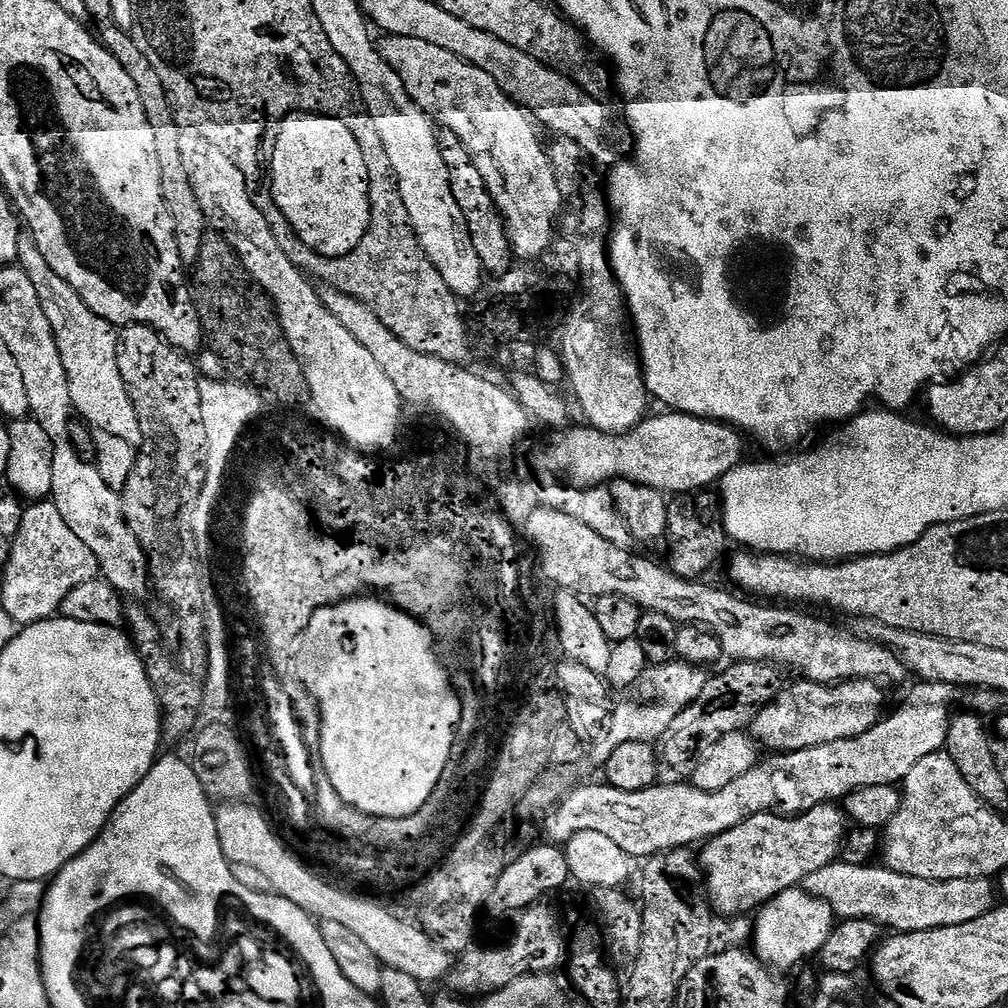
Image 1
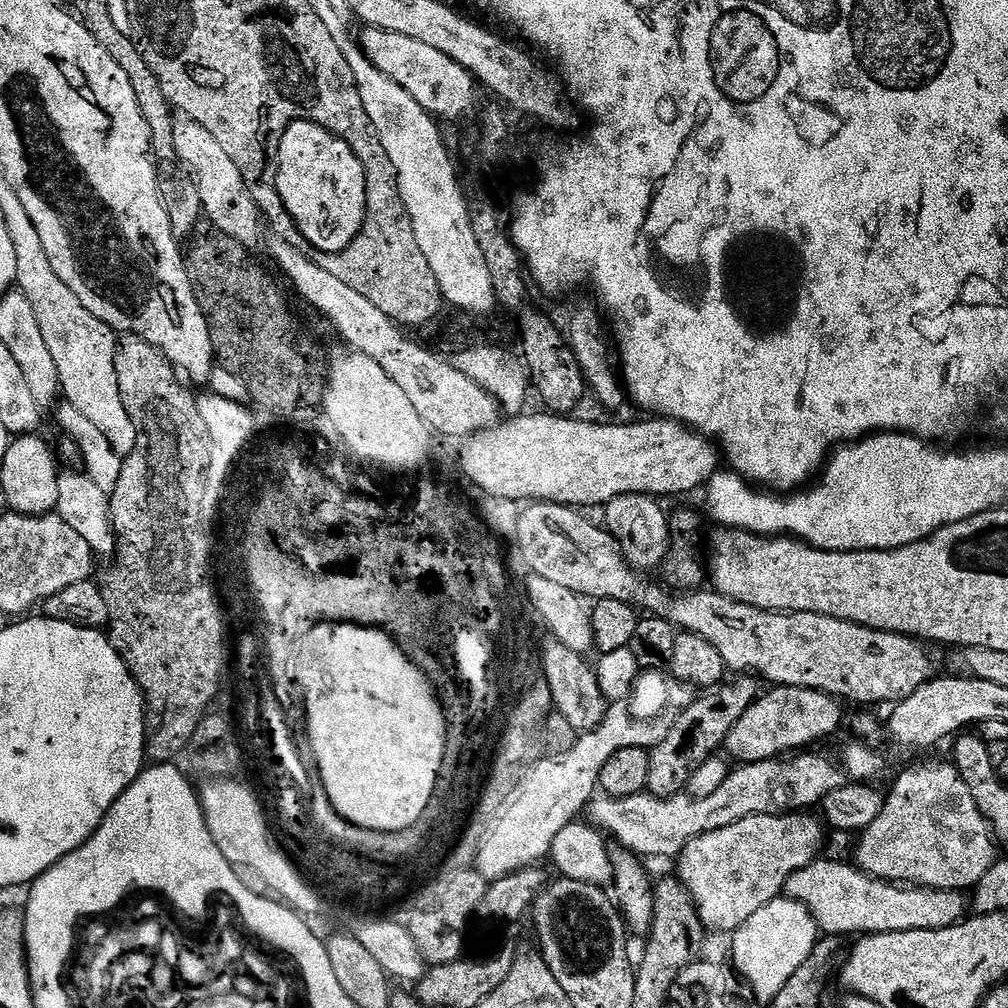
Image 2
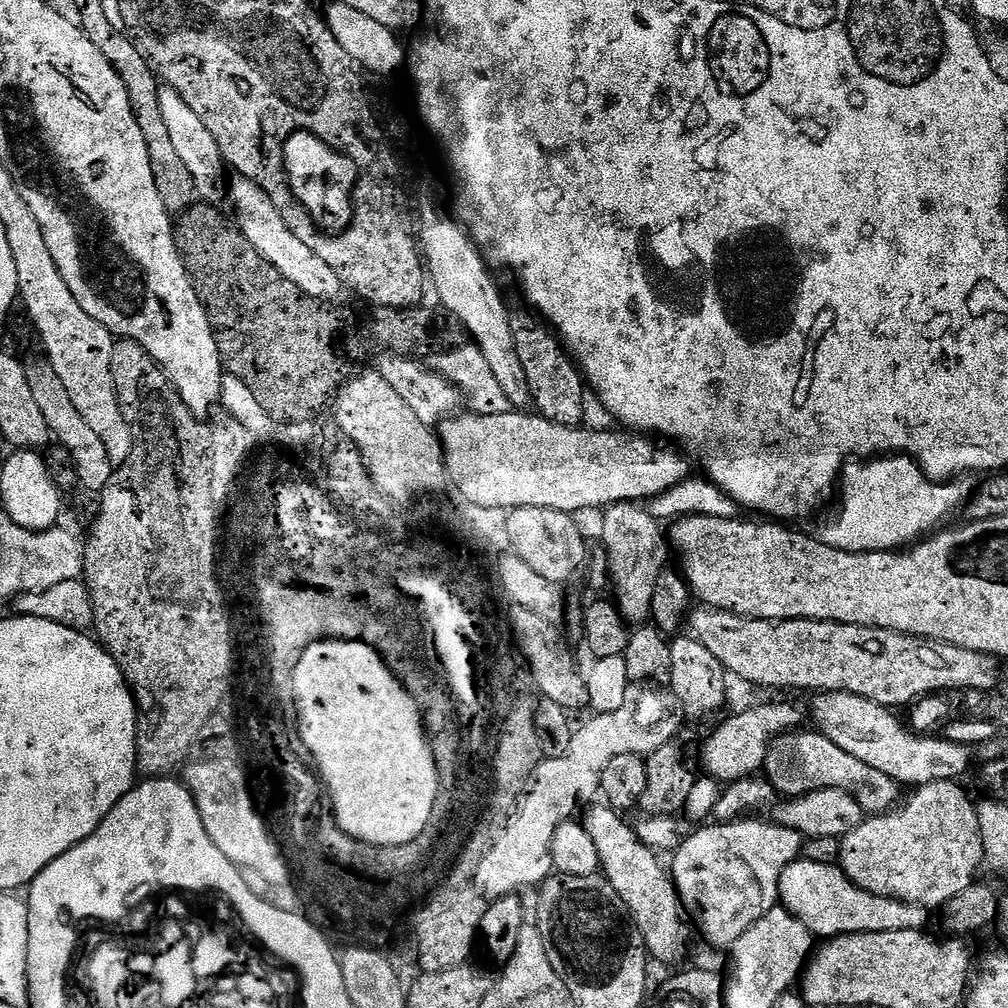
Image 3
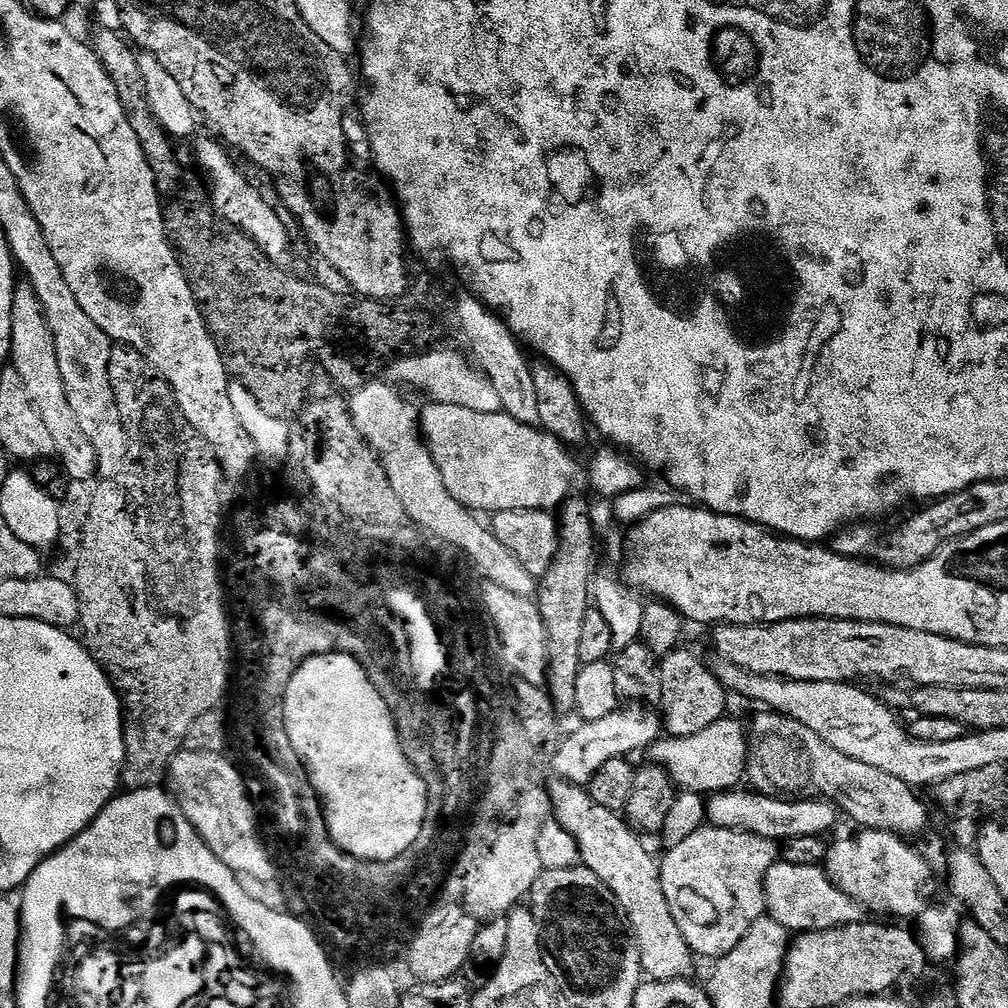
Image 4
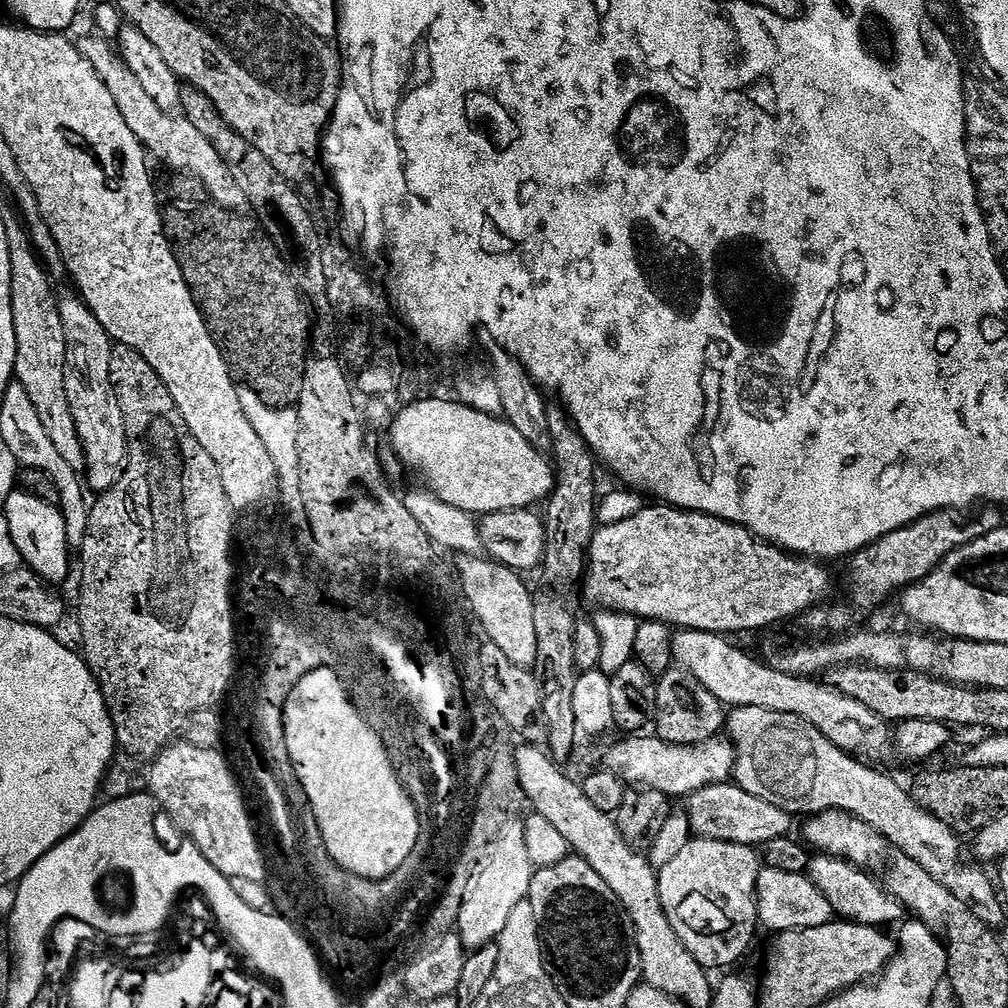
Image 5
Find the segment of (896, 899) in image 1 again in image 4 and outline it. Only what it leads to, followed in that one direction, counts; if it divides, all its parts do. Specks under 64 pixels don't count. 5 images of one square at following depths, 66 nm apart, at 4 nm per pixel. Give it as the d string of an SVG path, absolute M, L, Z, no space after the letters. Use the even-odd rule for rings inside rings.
M783 862L772 864L764 879L764 902L767 915L792 934L859 924L866 916L863 904L850 899L829 878L823 867L814 865L796 866Z

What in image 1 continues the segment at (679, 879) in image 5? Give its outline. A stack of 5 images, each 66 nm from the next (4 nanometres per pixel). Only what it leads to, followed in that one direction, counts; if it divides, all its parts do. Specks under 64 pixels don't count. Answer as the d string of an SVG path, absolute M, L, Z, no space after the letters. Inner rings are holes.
M829 802L801 812L799 816L781 816L776 812L763 812L734 826L734 830L726 830L713 840L707 841L699 849L698 863L703 887L708 887L706 900L711 911L724 918L743 917L788 888L797 887L814 870L822 870L841 855L841 844L846 837L844 824L846 825L846 817L843 811L835 803Z

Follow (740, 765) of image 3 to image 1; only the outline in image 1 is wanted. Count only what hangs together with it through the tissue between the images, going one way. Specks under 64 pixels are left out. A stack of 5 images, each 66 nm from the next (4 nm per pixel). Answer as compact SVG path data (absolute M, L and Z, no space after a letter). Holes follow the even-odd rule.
M809 680L792 683L796 684L789 688L781 687L776 697L760 709L750 725L751 739L757 745L765 744L772 754L826 746L826 742L866 734L866 730L881 720L885 711L885 689L875 681L845 681L838 685L815 684Z

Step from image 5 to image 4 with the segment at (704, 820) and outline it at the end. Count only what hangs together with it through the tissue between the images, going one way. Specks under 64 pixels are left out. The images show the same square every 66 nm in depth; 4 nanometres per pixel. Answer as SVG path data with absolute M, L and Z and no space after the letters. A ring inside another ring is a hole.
M733 790L709 795L706 800L706 820L711 827L753 832L767 840L785 842L799 836L821 836L836 824L838 809L827 800L776 800L755 790Z

